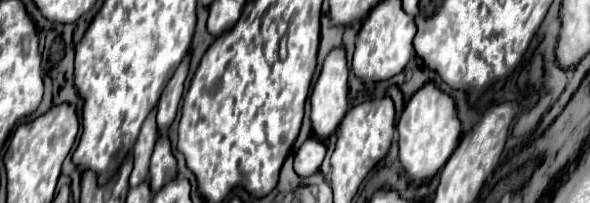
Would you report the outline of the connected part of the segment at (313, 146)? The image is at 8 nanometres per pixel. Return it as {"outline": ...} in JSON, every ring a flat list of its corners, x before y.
{"outline":[[311,135,295,153,295,173,301,177,313,175,319,171,325,157,325,145,315,135]]}

